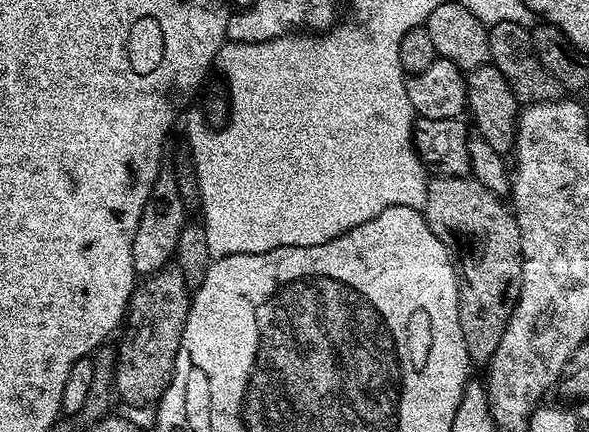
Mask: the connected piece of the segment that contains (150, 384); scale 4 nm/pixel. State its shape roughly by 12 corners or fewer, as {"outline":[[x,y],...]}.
{"outline":[[176,267],[135,284],[115,394],[157,404],[174,373],[191,286]]}

